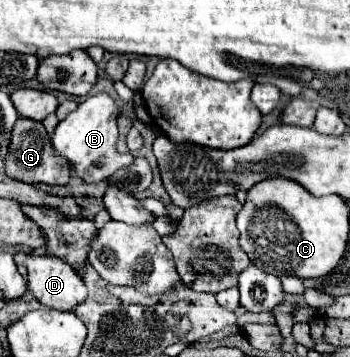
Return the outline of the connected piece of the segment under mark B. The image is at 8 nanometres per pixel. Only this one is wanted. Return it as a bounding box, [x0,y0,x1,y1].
[51,94,131,184]

